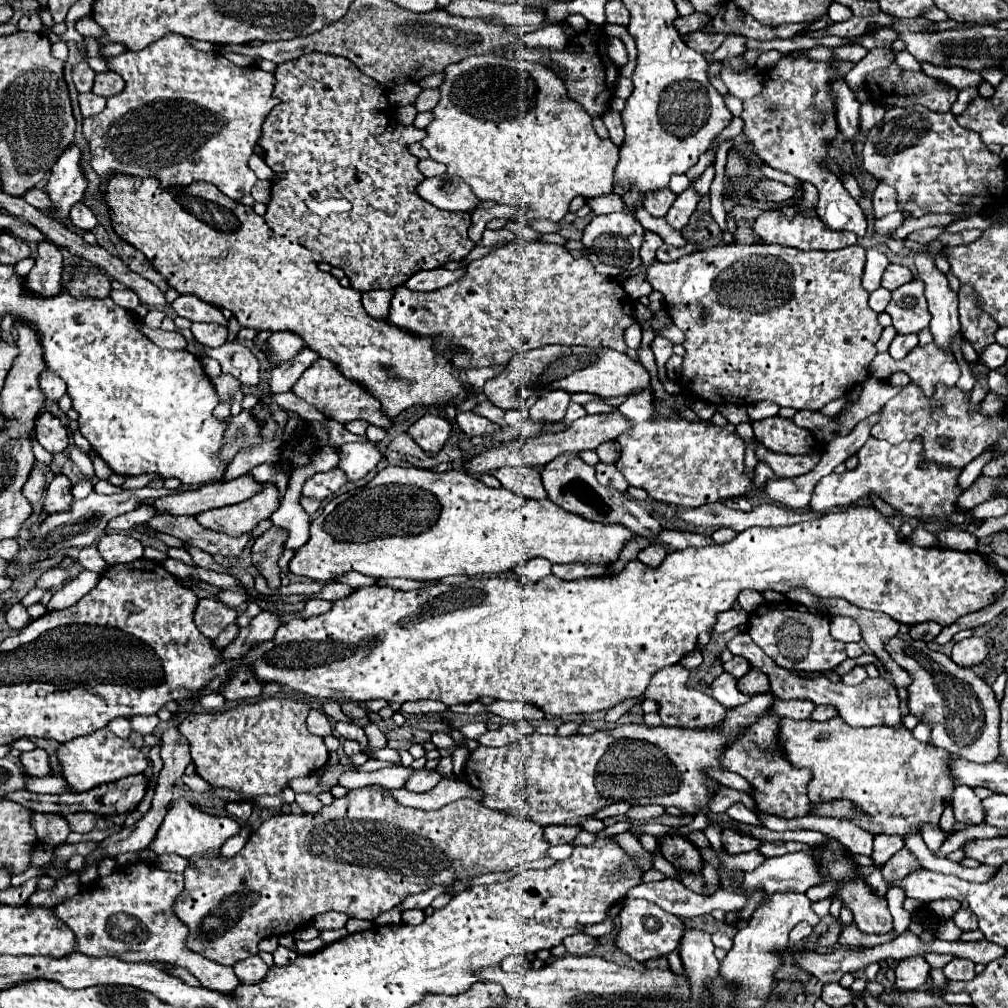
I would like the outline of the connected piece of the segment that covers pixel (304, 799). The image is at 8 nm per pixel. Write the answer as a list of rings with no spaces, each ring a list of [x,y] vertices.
[[[297,794],[295,802],[297,802],[297,806],[299,806],[303,812],[307,812],[307,814],[315,814],[315,812],[319,812],[319,810],[323,808],[321,800],[319,800],[315,794]]]

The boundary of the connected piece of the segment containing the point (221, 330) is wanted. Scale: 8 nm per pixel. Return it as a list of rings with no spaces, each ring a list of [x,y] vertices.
[[[195,322],[191,326],[191,332],[203,346],[221,346],[227,342],[227,328],[211,322]]]

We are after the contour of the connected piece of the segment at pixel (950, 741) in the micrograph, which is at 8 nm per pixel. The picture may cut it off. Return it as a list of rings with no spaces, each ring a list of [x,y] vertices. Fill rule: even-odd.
[[[891,638],[887,652],[893,660],[911,674],[913,682],[907,688],[909,712],[921,722],[931,724],[931,744],[947,750],[957,758],[977,764],[989,764],[999,756],[999,702],[993,688],[979,678],[971,668],[957,666],[949,656],[931,650],[927,642],[903,642]]]

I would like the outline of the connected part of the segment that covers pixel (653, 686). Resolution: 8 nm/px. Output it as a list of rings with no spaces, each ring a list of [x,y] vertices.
[[[679,664],[665,666],[665,670],[657,670],[657,674],[653,674],[643,696],[647,700],[655,700],[659,704],[659,716],[665,726],[681,726],[681,728],[711,728],[711,726],[715,726],[725,716],[727,710],[713,696],[707,696],[699,690],[689,688],[687,678],[689,678],[689,672],[683,666],[679,666]]]

